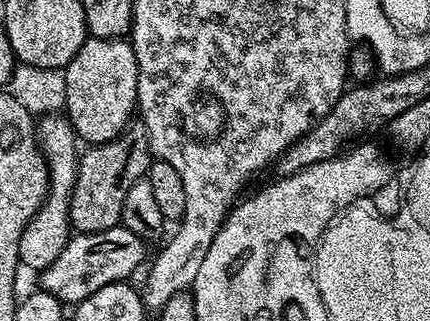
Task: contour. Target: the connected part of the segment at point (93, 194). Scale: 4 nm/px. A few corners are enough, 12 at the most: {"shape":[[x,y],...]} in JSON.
{"shape":[[139,120],[79,155],[69,204],[80,234],[120,225],[153,161]]}

